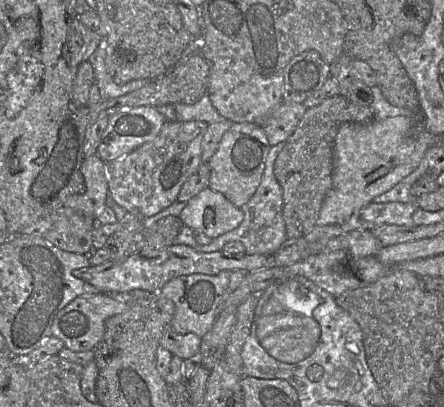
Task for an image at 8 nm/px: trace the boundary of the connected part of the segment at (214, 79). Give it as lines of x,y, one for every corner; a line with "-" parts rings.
218,58
210,62
207,93
212,105
226,120
262,126
266,118
283,102
283,71
265,77
240,59

